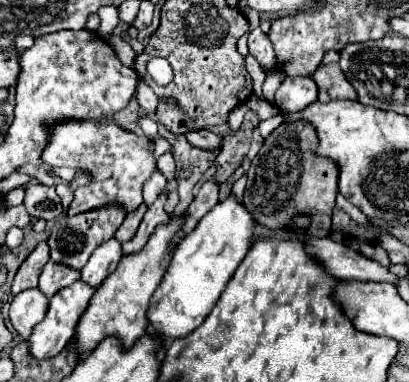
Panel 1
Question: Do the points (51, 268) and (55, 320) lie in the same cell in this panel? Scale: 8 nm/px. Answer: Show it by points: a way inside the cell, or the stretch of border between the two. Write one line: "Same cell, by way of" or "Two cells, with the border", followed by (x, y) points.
Two cells, with the border (49, 300), (58, 291), (60, 291), (60, 289), (63, 289), (64, 287), (69, 287), (70, 285), (73, 285), (76, 281), (81, 280)

